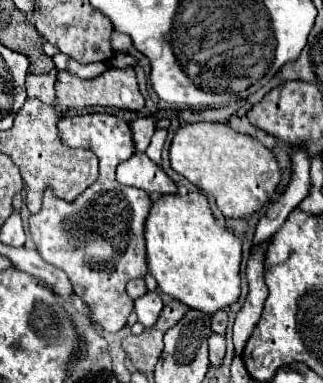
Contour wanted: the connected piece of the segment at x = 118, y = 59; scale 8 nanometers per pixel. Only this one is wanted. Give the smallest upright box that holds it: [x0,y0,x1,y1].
[106,52,136,68]

